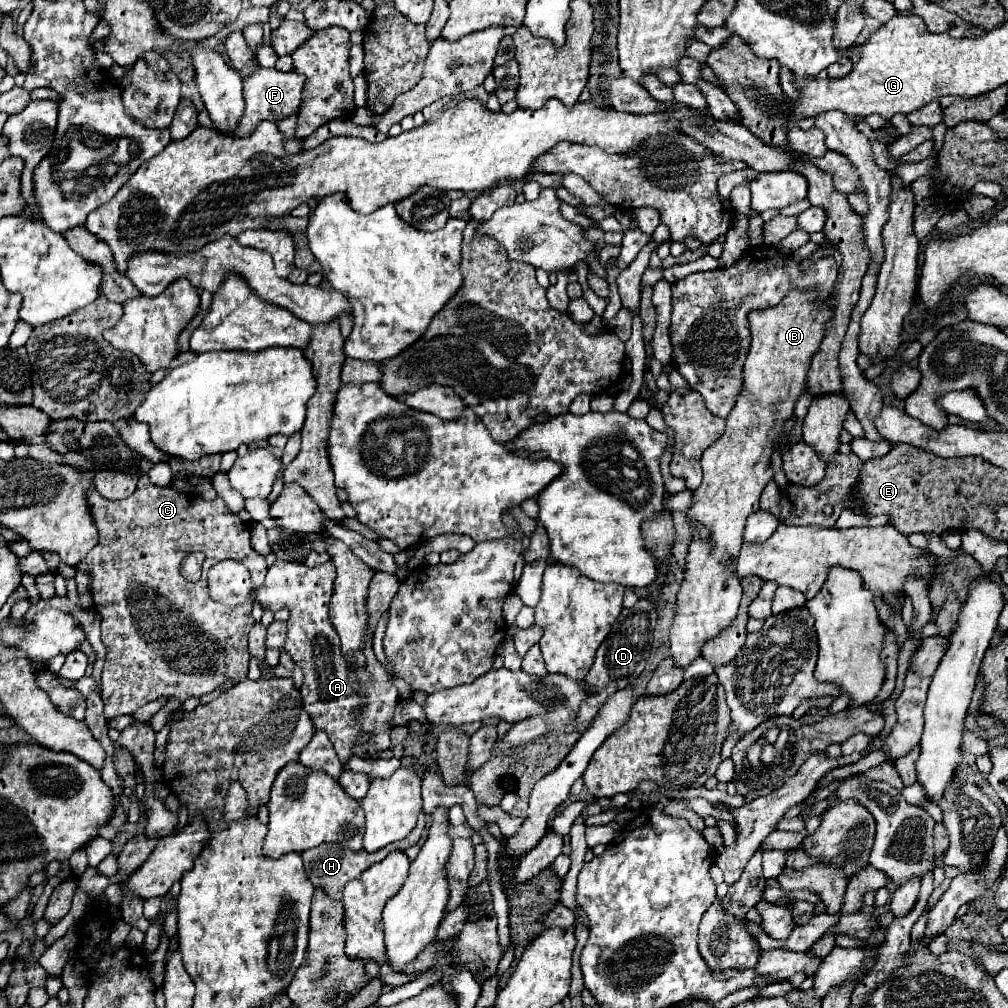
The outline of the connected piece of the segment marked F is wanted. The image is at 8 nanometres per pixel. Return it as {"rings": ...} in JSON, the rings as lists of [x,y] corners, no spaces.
{"rings":[[[259,68],[251,78],[243,80],[243,94],[245,94],[245,114],[239,122],[239,128],[235,130],[235,136],[251,136],[253,128],[257,128],[259,122],[271,120],[279,122],[283,118],[293,116],[299,112],[303,102],[303,84],[305,76],[297,72],[279,72],[275,68]]]}

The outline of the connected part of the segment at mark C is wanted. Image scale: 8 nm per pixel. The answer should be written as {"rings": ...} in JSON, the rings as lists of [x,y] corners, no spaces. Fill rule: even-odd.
{"rings":[[[147,476],[139,480],[135,494],[119,502],[99,496],[93,486],[87,492],[87,506],[99,532],[99,544],[75,568],[93,576],[91,596],[95,612],[101,616],[101,640],[107,648],[107,660],[101,676],[101,698],[105,702],[107,720],[121,714],[133,714],[137,708],[163,696],[165,700],[175,698],[183,704],[191,696],[201,698],[203,694],[221,688],[227,680],[239,684],[247,678],[251,660],[247,636],[255,618],[251,616],[251,608],[227,608],[211,600],[207,592],[207,572],[221,560],[237,560],[249,568],[251,580],[261,586],[267,574],[267,562],[251,548],[249,524],[233,514],[223,500],[215,498],[217,494],[209,478],[195,486],[195,494],[197,496],[187,496],[171,486],[155,486]],[[189,552],[203,552],[207,556],[199,582],[187,582],[179,572],[181,560]]]}

